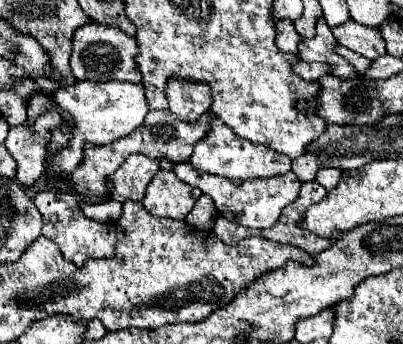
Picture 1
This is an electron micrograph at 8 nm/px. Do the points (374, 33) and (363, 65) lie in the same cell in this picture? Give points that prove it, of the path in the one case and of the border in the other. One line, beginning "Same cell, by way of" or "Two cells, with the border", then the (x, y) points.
Two cells, with the border (337, 45), (343, 46), (344, 48), (348, 48), (349, 51), (356, 52), (356, 54), (365, 56), (366, 58), (369, 58), (372, 61)

